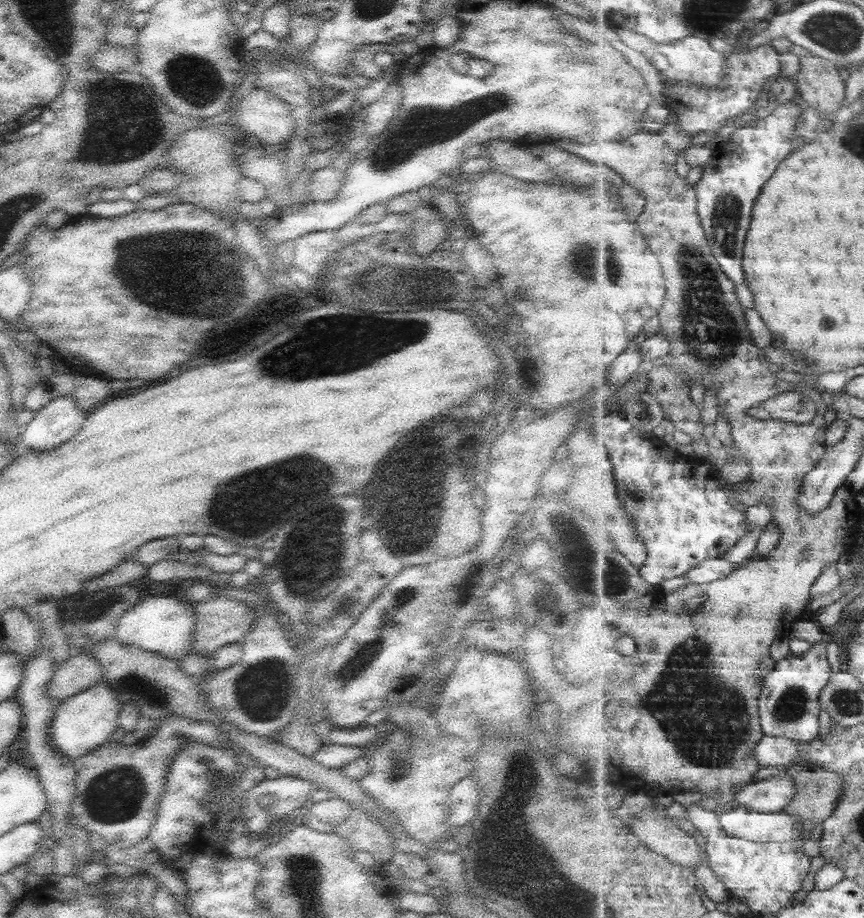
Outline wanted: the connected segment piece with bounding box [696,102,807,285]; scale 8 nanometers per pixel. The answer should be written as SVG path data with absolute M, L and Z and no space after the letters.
M802 102L774 106L771 115L737 129L732 138L715 149L714 157L704 166L703 177L696 184L699 198L697 209L713 246L714 255L722 269L726 268L725 274L738 285L746 282L742 262L756 202L780 164L807 142L807 138L796 134L802 109Z

